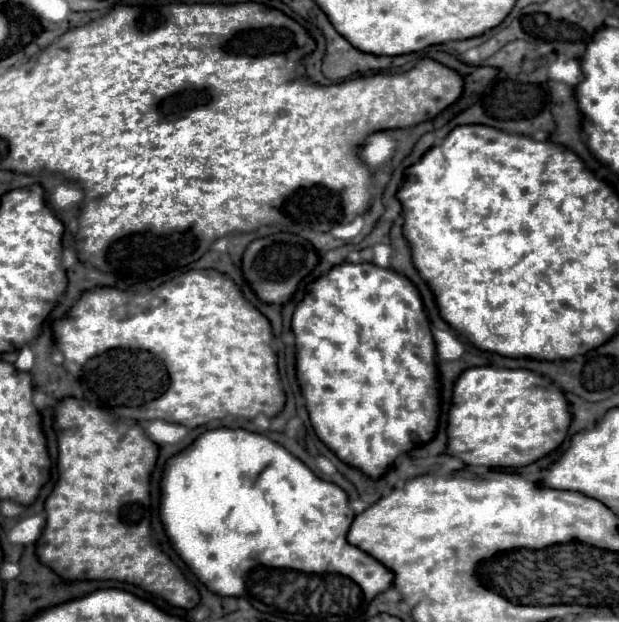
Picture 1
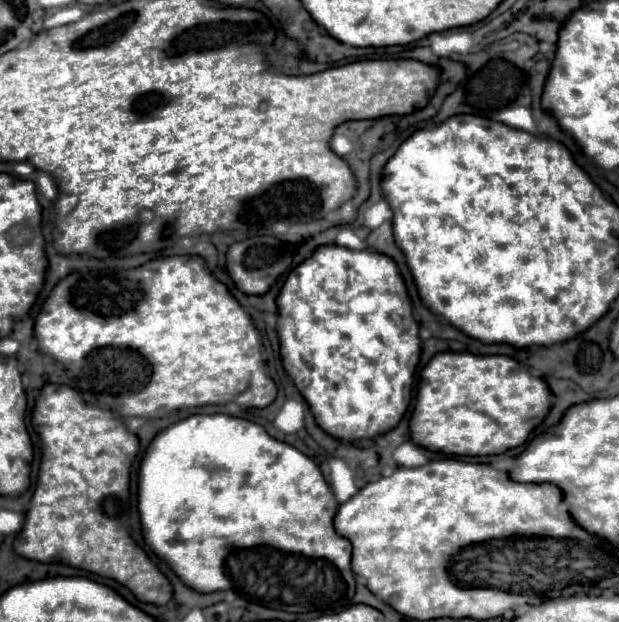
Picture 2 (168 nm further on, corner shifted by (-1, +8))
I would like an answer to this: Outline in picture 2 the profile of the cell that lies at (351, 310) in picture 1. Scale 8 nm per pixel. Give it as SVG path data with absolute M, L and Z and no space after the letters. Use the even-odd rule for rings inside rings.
M336 244L318 246L310 258L288 274L276 306L282 366L308 402L316 424L346 442L392 430L410 404L410 384L420 354L412 304L394 260L374 250L348 250Z

